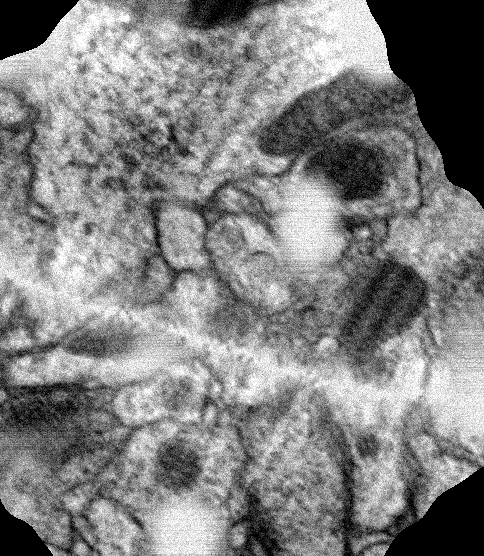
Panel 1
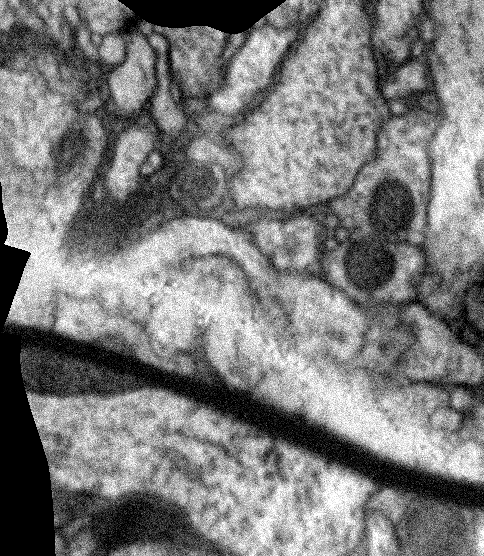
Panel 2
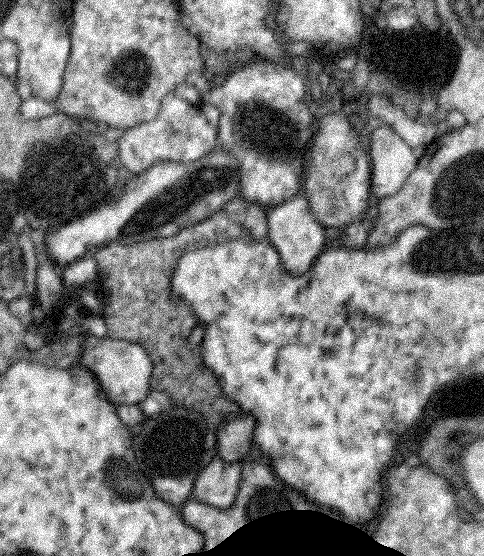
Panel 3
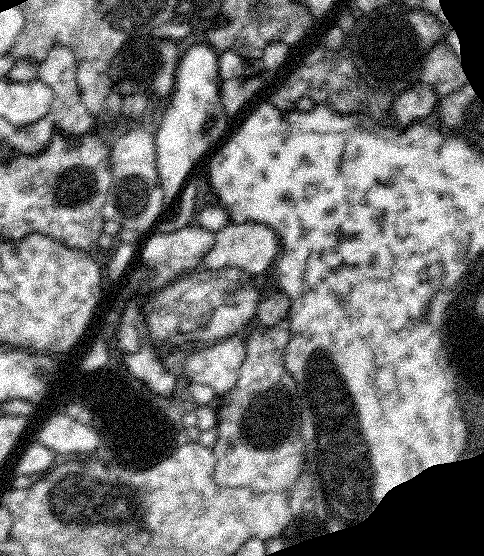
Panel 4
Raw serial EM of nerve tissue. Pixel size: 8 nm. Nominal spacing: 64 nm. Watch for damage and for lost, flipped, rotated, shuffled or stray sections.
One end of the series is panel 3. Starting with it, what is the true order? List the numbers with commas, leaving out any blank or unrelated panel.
3, 1, 4, 2

